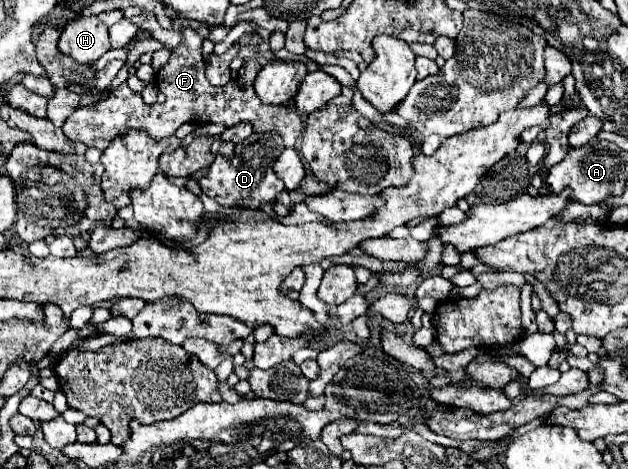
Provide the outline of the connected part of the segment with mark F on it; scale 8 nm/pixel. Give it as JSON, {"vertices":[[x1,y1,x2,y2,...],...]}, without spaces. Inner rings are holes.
{"vertices":[[183,27,181,29,183,41,179,47,175,47,171,51,169,61,155,77,155,85,157,89,169,99,165,103,151,103,147,105,143,101,143,97,135,91,131,91,127,87,127,83,119,85,117,89,113,89,113,93,97,103,97,105,85,105,79,107,63,125,63,133,71,139,71,141,83,141,87,147,97,147,97,149,107,149,109,143,123,131,127,129,147,129,149,135,153,135,155,139,163,139,173,135,183,123,225,123,227,127,239,123,239,121,251,121,253,129,263,133,263,131,277,131,283,139,285,139,285,147,293,147,301,129,303,129,303,121,301,115,291,107,291,105,265,105,255,89,253,89,253,81,255,81,255,73,261,69,261,65,253,59,245,59,245,65,239,71,237,81,231,81,225,87,213,87,207,83,205,79,205,62,203,53,201,53,201,41,203,37,191,29,191,27],[135,123,139,123,141,127,133,127]]}

